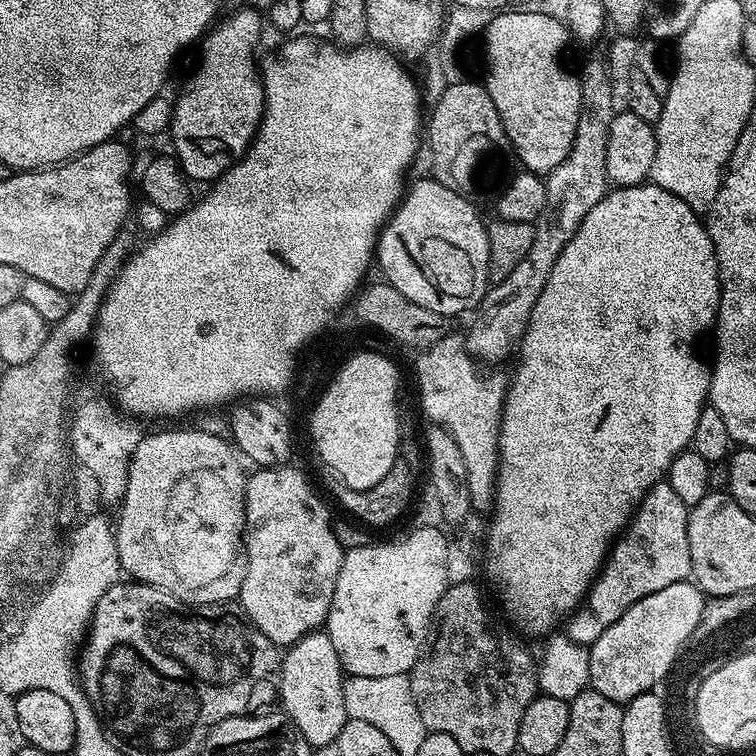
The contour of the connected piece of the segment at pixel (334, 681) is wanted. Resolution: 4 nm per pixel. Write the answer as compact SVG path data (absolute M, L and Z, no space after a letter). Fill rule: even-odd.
M317 630L302 637L296 644L291 645L281 659L280 687L278 689L280 703L282 702L285 715L292 721L296 729L306 738L313 748L328 745L338 736L345 725L344 671L334 650L333 643L325 631Z

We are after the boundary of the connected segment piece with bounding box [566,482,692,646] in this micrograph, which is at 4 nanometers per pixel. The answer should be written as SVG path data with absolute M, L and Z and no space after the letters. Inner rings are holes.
M666 482L655 484L642 498L628 521L627 528L616 537L604 567L600 569L579 608L567 617L566 635L574 642L591 646L602 633L614 626L634 602L642 602L649 594L688 580L692 575L690 538L686 538L690 508L674 494Z

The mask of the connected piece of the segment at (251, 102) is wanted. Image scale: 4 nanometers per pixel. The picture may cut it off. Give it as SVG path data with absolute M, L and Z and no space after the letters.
M236 8L226 16L203 37L199 45L200 65L193 70L188 85L181 90L180 97L175 97L172 106L171 151L192 182L215 182L223 172L233 168L248 152L264 116L264 85L258 71L258 60L256 64L256 47L260 44L260 31L266 28L265 21L255 8Z

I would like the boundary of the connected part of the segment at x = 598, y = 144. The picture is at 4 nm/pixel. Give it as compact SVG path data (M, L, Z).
M596 60L581 66L578 79L578 130L574 130L570 154L566 154L566 158L553 172L547 173L544 180L546 206L542 206L542 214L538 214L534 221L534 242L530 245L526 258L518 262L516 269L502 282L492 284L484 293L483 300L474 312L476 321L473 322L468 336L466 335L468 351L488 366L499 365L496 364L499 360L504 360L511 352L513 355L517 351L520 339L524 337L524 331L530 322L534 302L538 302L546 282L550 282L550 270L554 270L558 254L566 250L566 242L574 238L578 226L582 226L582 218L586 218L586 214L590 214L590 210L598 206L598 202L610 188L606 174L606 142L610 142L610 122L614 122L618 111L616 96L612 93L607 70Z

